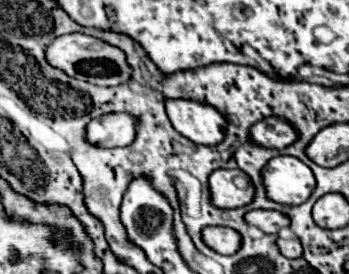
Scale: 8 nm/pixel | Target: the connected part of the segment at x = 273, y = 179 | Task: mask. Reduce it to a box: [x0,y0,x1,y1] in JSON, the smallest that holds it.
[263,155,317,205]

